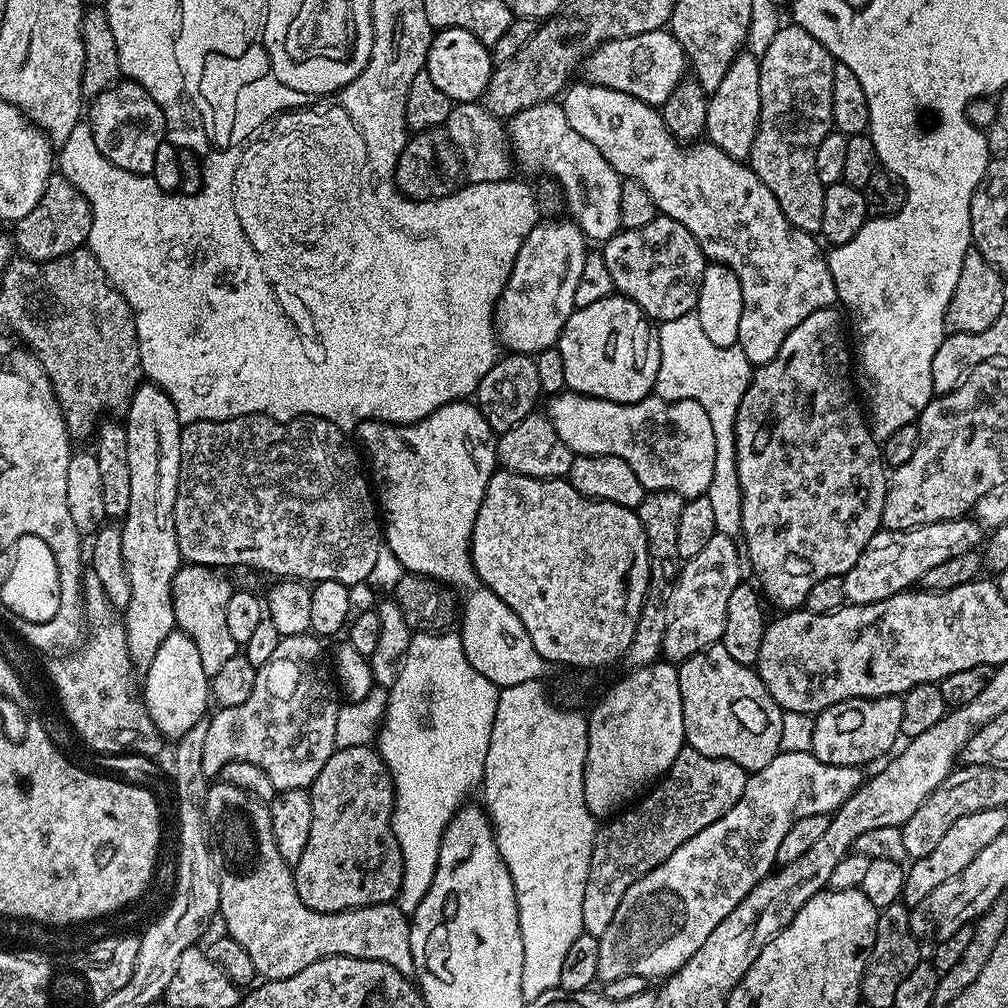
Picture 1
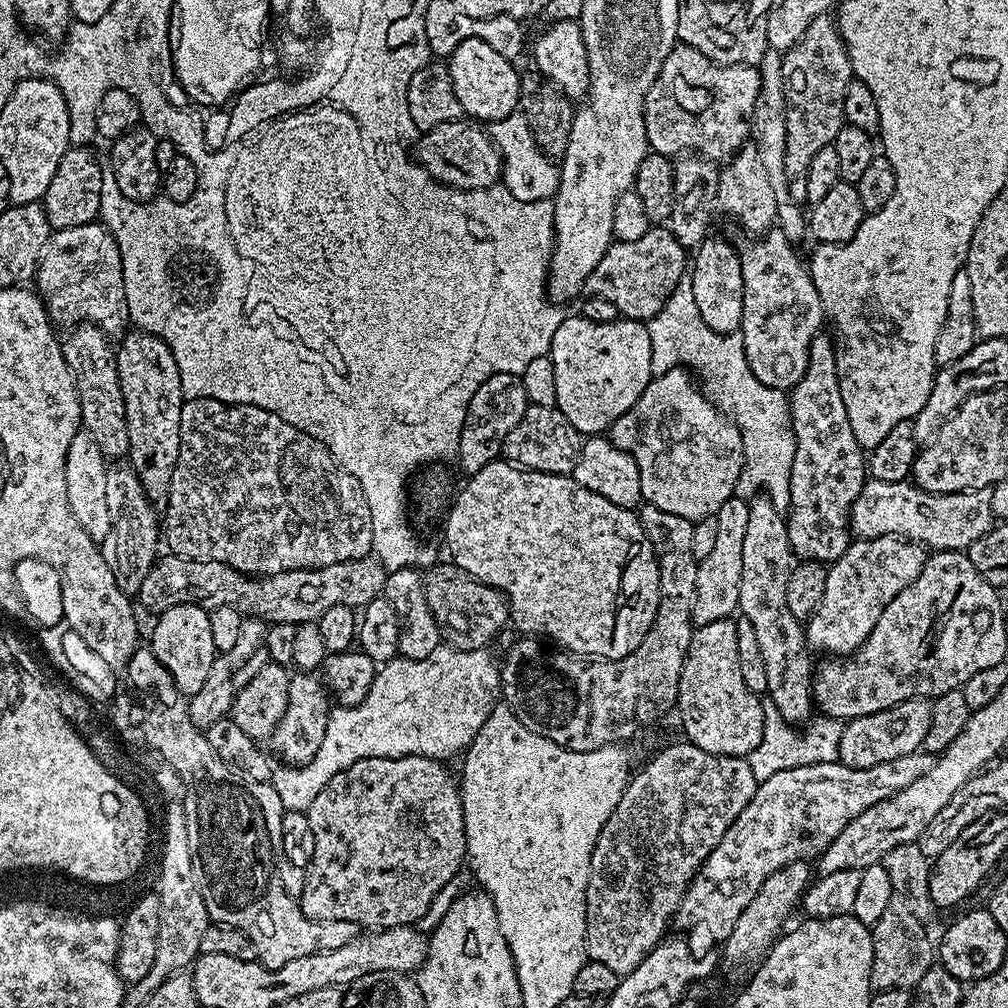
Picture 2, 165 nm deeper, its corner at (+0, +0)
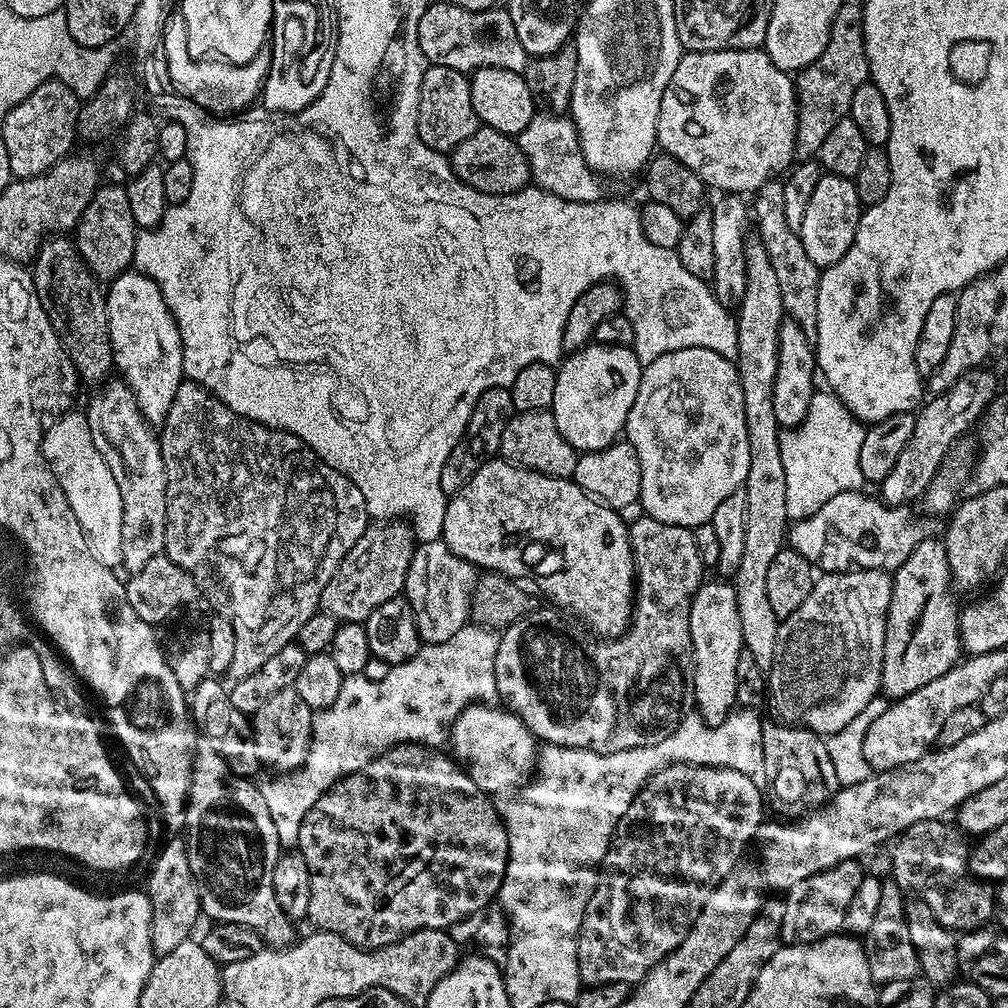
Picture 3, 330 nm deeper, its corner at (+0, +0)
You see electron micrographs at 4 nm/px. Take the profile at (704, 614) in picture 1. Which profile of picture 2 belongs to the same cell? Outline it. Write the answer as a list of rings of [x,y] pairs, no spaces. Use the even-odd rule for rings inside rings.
[[[734,494],[716,511],[718,535],[710,554],[696,566],[696,593],[692,603],[693,625],[727,620],[739,609],[738,586],[742,586],[742,541],[746,539],[746,522],[750,522],[749,501]]]

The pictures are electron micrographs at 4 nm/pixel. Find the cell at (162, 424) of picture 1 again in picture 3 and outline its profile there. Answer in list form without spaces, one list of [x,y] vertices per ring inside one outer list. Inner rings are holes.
[[[129,270],[124,272],[118,278],[114,278],[107,285],[106,299],[108,301],[108,325],[110,326],[110,342],[112,343],[112,362],[117,373],[122,374],[122,379],[127,384],[128,389],[134,394],[134,398],[138,402],[138,410],[142,410],[146,423],[153,426],[163,425],[166,414],[170,414],[170,406],[174,402],[174,394],[178,394],[178,386],[183,384],[186,377],[184,374],[184,363],[182,362],[182,338],[180,331],[176,325],[175,318],[170,314],[170,310],[166,306],[166,298],[162,298],[162,290],[158,286],[158,282],[151,280],[148,275],[139,270]]]

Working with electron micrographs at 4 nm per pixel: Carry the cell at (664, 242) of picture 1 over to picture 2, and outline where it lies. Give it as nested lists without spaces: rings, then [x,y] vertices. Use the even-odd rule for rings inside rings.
[[[652,226],[642,238],[634,238],[634,242],[613,242],[602,254],[602,262],[590,270],[590,278],[584,280],[584,292],[614,302],[621,317],[647,322],[664,309],[685,276],[686,250],[674,238],[671,227]]]

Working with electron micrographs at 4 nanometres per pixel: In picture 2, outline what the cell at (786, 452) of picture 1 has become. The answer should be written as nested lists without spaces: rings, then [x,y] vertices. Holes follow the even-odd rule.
[[[817,332],[810,342],[810,358],[806,372],[790,390],[788,413],[792,419],[792,434],[796,439],[794,466],[790,470],[790,502],[786,519],[788,537],[793,553],[801,561],[818,560],[831,562],[837,560],[850,543],[850,513],[852,504],[864,488],[866,479],[866,452],[860,447],[854,430],[850,430],[850,418],[846,418],[846,402],[842,402],[840,375],[836,365],[834,340],[826,334]]]

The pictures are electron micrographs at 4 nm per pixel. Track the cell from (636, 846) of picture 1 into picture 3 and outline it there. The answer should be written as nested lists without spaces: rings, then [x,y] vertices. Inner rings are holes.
[[[671,764],[662,770],[658,770],[658,774],[654,774],[648,779],[646,786],[642,786],[642,790],[634,798],[634,802],[630,802],[630,810],[626,810],[626,814],[622,814],[622,818],[614,830],[608,853],[605,854],[604,862],[598,869],[596,889],[586,906],[586,914],[582,918],[582,926],[576,939],[581,985],[591,986],[594,984],[622,982],[629,986],[635,986],[648,975],[650,969],[658,966],[691,934],[698,914],[702,914],[702,910],[706,906],[706,898],[710,898],[710,894],[714,889],[731,872],[736,871],[741,863],[740,855],[743,854],[744,847],[751,840],[754,840],[754,837],[760,831],[761,824],[765,823],[764,804],[766,808],[766,800],[765,797],[763,800],[760,796],[763,796],[761,788],[754,786],[754,782],[750,782],[750,778],[746,778],[746,774],[729,768],[711,768],[701,764]]]

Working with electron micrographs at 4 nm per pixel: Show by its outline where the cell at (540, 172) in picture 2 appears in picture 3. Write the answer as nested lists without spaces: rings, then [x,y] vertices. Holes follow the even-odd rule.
[[[537,111],[530,120],[530,126],[520,132],[518,143],[522,154],[526,154],[528,159],[532,171],[530,180],[535,187],[550,194],[558,194],[558,198],[583,204],[593,204],[605,195],[604,188],[600,185],[601,177],[586,162],[578,130],[567,115]]]

